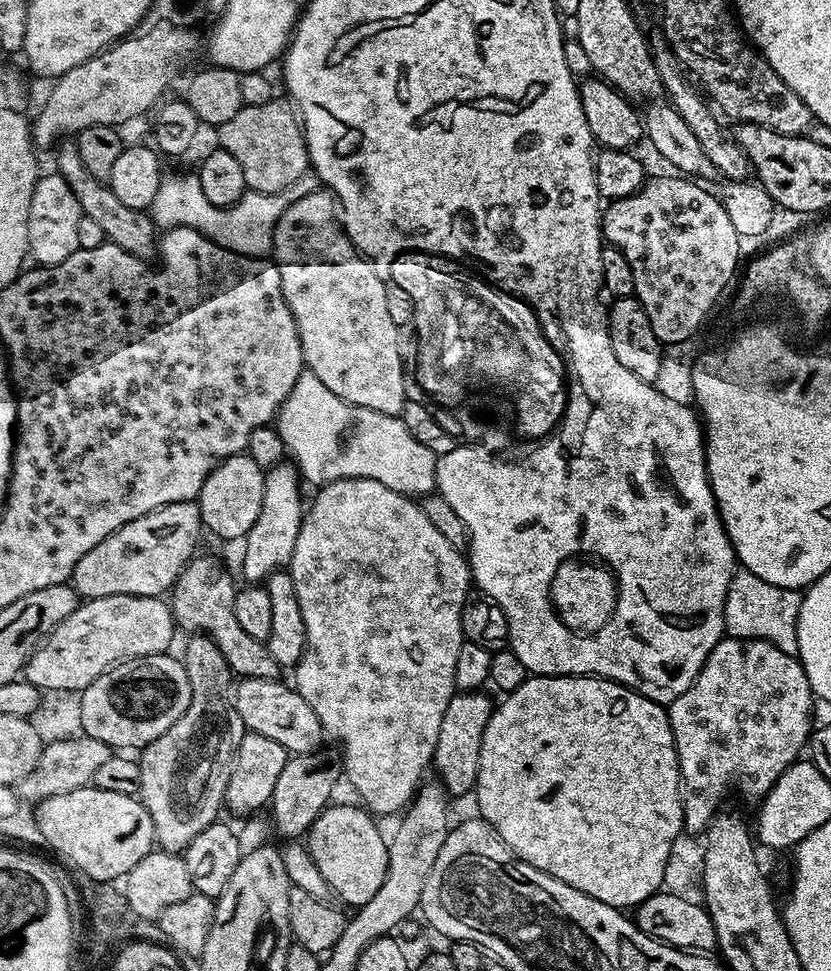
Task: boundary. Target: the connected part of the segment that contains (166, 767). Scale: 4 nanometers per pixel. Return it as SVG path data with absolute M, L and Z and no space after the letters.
M192 634L187 637L188 645L184 648L182 663L186 674L190 678L190 690L192 701L190 706L154 742L150 742L139 753L138 761L141 766L142 784L138 793L138 799L146 806L150 818L154 822L156 831L156 844L165 852L183 853L206 826L217 823L216 816L225 807L224 795L230 782L230 774L236 768L236 755L238 746L242 742L246 731L242 718L238 718L238 710L233 706L230 699L230 689L234 684L234 673L229 668L222 650L207 634Z

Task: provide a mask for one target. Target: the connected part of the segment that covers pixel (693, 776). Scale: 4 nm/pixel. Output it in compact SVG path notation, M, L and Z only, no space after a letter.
M721 638L716 643L714 650L706 658L704 665L700 667L700 672L696 675L694 683L682 695L674 698L671 704L667 705L670 730L676 743L676 757L680 763L680 790L684 801L684 826L689 833L691 831L703 833L707 829L708 825L712 823L713 816L721 811L723 804L720 803L727 798L731 788L737 788L746 799L753 800L753 802L764 799L765 794L774 786L774 782L778 782L778 778L782 778L786 769L801 759L803 752L800 751L803 748L805 751L814 731L812 704L814 705L812 687L806 678L806 670L800 665L800 661L795 655L786 653L770 641L764 640Z

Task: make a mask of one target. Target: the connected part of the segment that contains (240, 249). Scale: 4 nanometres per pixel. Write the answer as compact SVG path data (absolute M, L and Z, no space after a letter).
M309 170L302 174L295 182L290 182L286 190L277 192L245 191L244 197L228 208L214 206L214 202L206 202L206 194L202 194L199 175L192 176L168 176L165 175L158 186L158 194L154 194L154 202L150 209L150 215L161 229L169 228L193 228L198 230L206 238L213 240L218 246L228 248L243 256L264 258L272 251L272 239L274 238L274 226L278 218L298 198L317 191L321 182L316 173Z

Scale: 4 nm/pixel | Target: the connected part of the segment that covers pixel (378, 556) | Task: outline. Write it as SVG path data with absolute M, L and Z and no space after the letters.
M345 475L343 479L329 479L319 489L320 493L313 498L312 505L307 505L298 530L298 542L294 542L294 563L290 571L294 590L298 590L298 606L302 606L302 618L306 621L306 650L294 669L294 687L302 694L302 698L306 698L306 702L310 702L310 710L318 714L318 722L324 727L325 733L340 739L340 748L344 751L342 772L348 775L353 790L360 795L359 803L377 817L395 817L412 803L417 788L425 779L424 771L427 768L429 771L442 730L442 714L446 714L446 706L450 706L450 698L457 691L454 666L458 663L458 650L465 642L462 606L470 594L472 571L468 569L465 553L446 542L446 537L434 527L430 518L426 518L415 499L390 490L382 486L382 482L374 482L370 478Z

